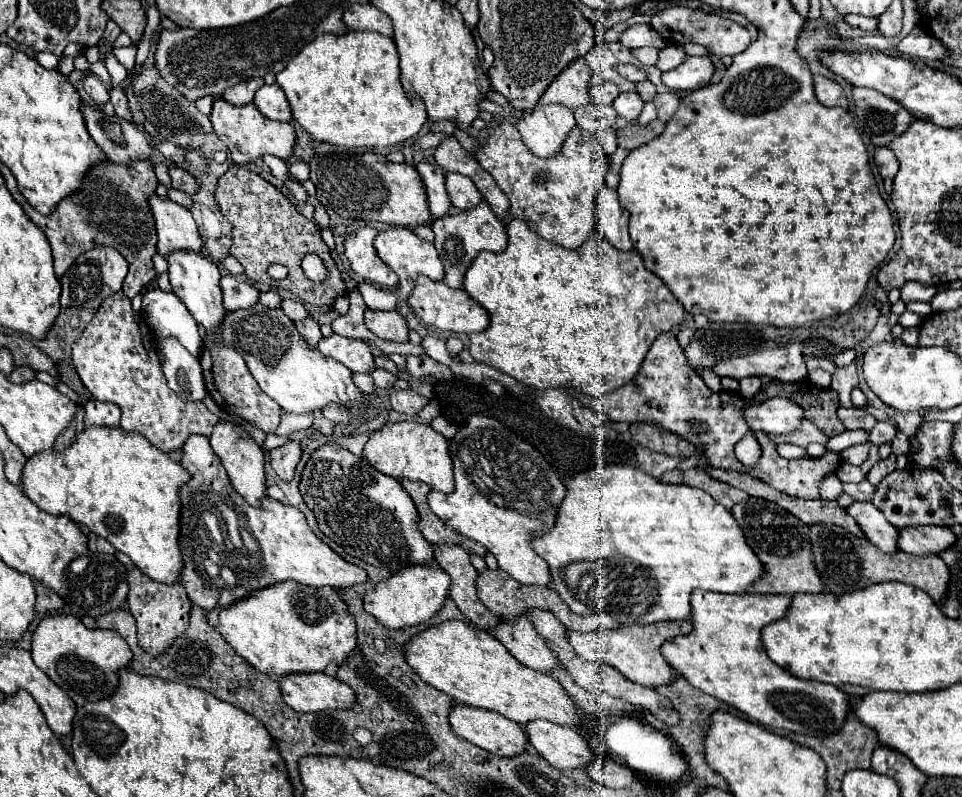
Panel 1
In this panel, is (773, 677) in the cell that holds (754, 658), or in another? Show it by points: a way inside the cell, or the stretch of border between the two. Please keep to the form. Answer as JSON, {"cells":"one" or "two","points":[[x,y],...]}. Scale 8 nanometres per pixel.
{"cells":"one","points":[[766,667]]}

